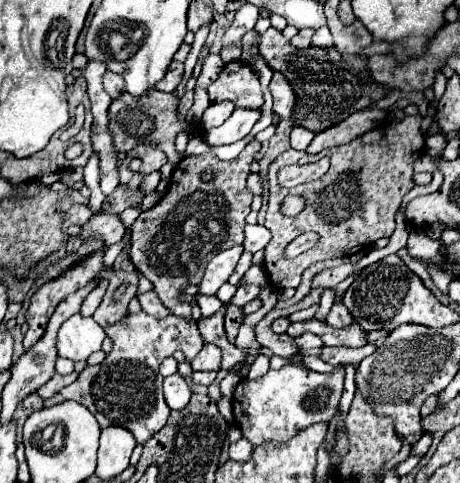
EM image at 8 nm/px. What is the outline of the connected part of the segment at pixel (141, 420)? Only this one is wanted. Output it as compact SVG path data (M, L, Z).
M143 311L127 315L111 327L105 327L105 333L113 341L113 351L105 357L105 361L93 367L87 365L79 373L79 379L47 399L45 407L53 407L63 401L77 401L95 415L101 427L121 425L133 433L137 443L145 443L169 419L169 407L165 405L161 389L163 377L159 375L161 361L175 351L193 359L201 351L203 339L195 321L177 319L173 315L155 319Z

